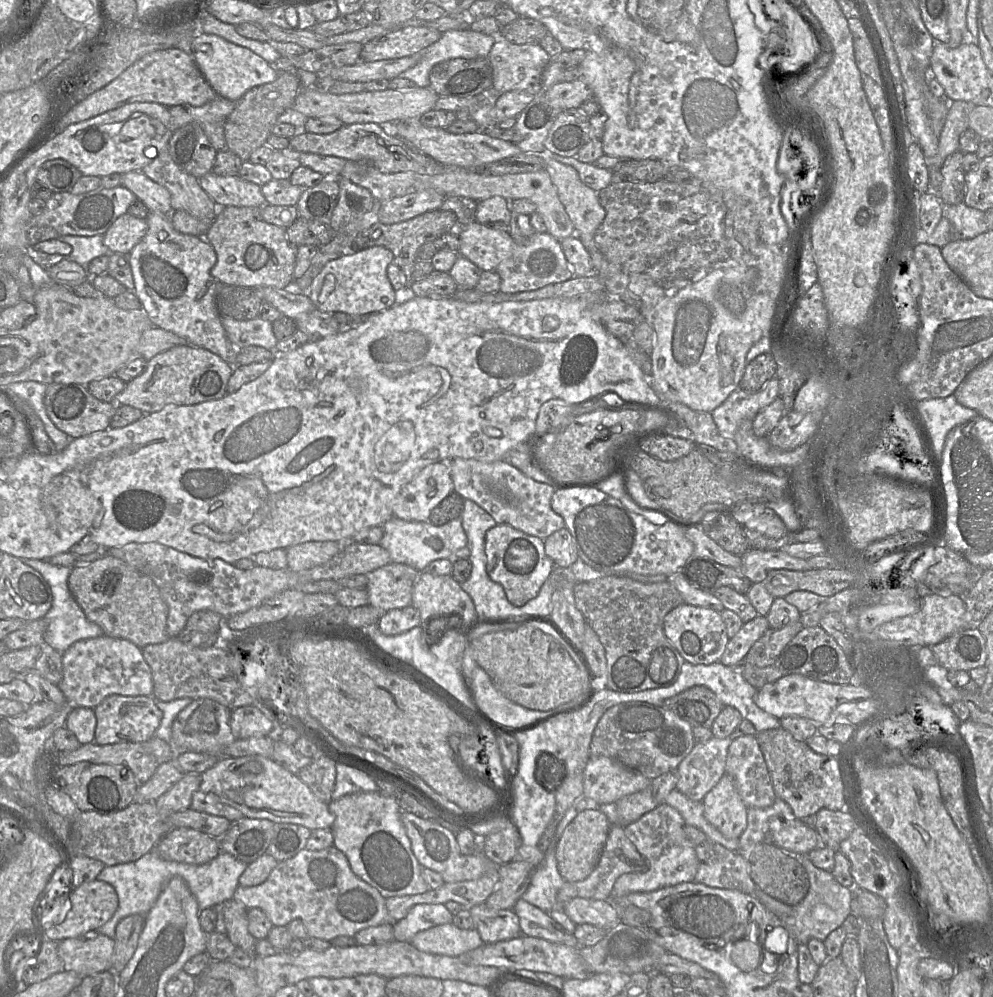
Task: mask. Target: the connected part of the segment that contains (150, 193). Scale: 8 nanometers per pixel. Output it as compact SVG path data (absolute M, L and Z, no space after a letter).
M131 171L122 174L121 184L128 188L138 200L143 202L149 212L171 214L169 191L164 186L151 180L142 171Z

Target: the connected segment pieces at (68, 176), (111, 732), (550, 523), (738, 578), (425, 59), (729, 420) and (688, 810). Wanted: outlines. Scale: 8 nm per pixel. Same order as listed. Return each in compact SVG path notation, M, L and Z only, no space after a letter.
M63 159L45 162L37 173L37 182L51 190L54 194L70 192L82 173Z
M111 695L94 709L97 725L94 742L98 745L122 742L143 743L155 737L163 713L157 707L154 697Z
M455 458L448 462L450 476L454 484L454 492L464 499L469 499L483 508L497 524L508 524L513 528L541 540L555 531L565 528L564 519L555 513L550 505L556 487L540 483L524 475L520 470L504 460L485 462L472 458Z
M691 556L680 572L692 586L707 593L720 587L731 587L746 595L752 585L739 569L720 565L709 558Z
M467 28L447 30L438 41L421 50L421 59L398 77L413 81L418 87L429 86L429 73L438 63L453 58L487 59L496 35L486 35Z
M776 377L768 381L757 392L746 392L738 387L711 414L718 430L724 437L733 437L743 420L753 420L765 407L779 395Z
M675 788L667 795L664 803L675 808L684 819L686 825L695 826L714 842L730 850L738 851L739 838L728 839L716 827L710 824L704 816L702 801L693 801Z

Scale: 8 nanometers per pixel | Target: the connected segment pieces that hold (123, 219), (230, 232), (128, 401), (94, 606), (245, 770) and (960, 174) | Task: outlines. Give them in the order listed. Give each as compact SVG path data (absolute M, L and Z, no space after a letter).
M125 213L118 217L103 235L103 243L112 253L129 254L147 231L146 219Z
M235 206L218 208L205 234L205 239L217 256L210 275L224 285L291 289L298 246L289 242L285 228L265 222L260 216L260 209Z
M177 345L157 354L149 361L145 370L116 395L116 405L130 405L145 414L158 412L167 405L194 405L217 400L227 394L227 383L234 366L211 351L190 345Z
M105 554L86 565L72 568L68 577L68 588L85 616L100 626L104 635L129 640L141 649L149 644L165 642L170 638L167 631L168 606L159 588L151 578L138 572L119 558Z
M261 755L222 757L201 774L200 790L217 796L248 818L302 825L311 831L331 829L334 822L328 803L319 800L298 775L289 772L272 758Z
M959 150L948 156L942 167L942 182L939 186L939 198L944 205L963 202L965 197L965 172L962 169L963 153Z

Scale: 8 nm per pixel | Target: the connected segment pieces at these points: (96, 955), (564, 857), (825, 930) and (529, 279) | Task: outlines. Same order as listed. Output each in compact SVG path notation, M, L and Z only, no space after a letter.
M96 931L58 942L63 969L81 976L110 969L115 940Z
M588 808L580 812L564 829L557 839L557 867L567 882L577 882L587 878L594 870L606 842L611 824L598 808Z
M807 856L801 857L801 864L809 878L809 890L799 904L792 906L785 925L799 944L806 945L812 939L824 941L832 931L842 926L851 914L852 889L842 886L831 872L817 868Z
M536 232L529 241L523 244L515 242L512 255L501 262L495 271L501 278L500 291L510 294L537 290L574 277L560 246L560 241L548 232Z

